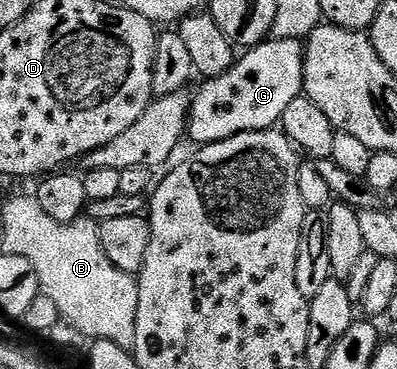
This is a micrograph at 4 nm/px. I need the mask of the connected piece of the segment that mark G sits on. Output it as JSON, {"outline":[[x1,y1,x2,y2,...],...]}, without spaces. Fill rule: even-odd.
{"outline":[[270,37,242,54,245,55,242,58,240,55,226,74,202,81,201,91,192,95,193,107,189,109,187,134,197,144,222,142,243,132,274,129,280,123,283,112,287,112,291,100,302,97,305,89,305,48,302,39]]}

